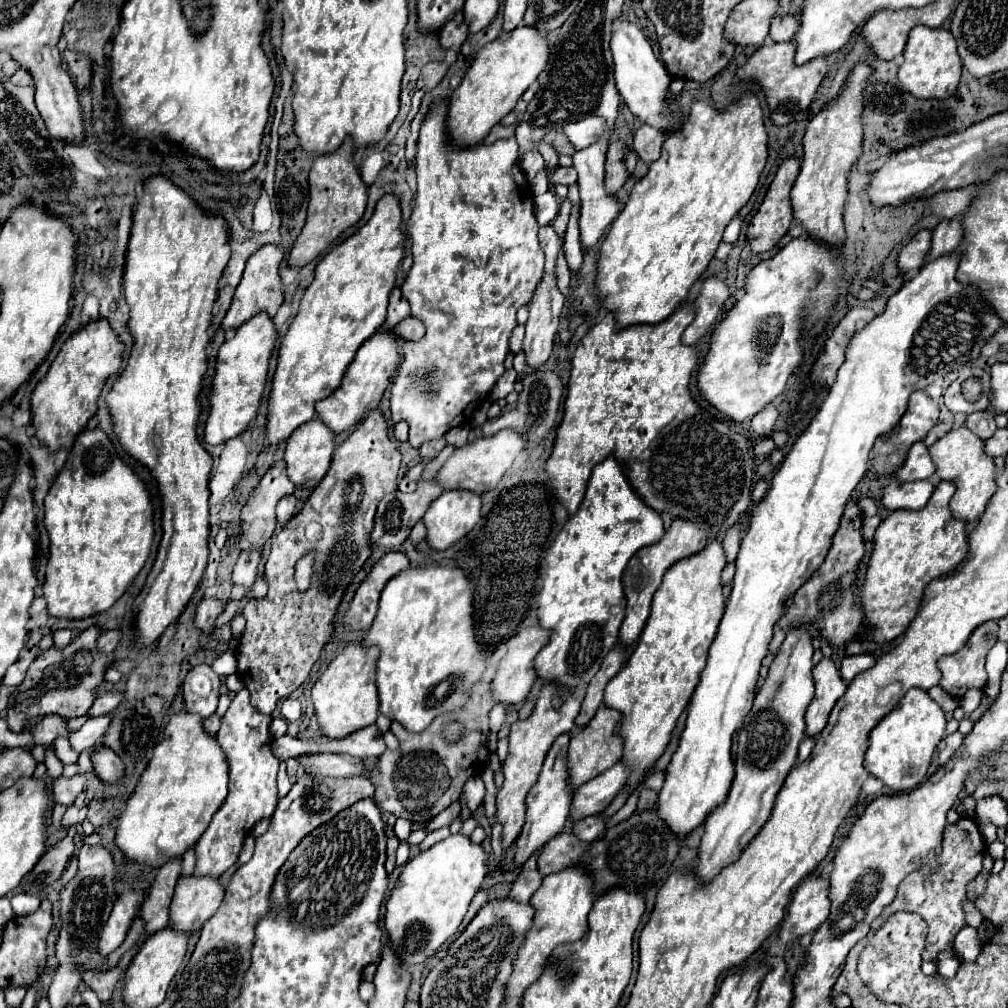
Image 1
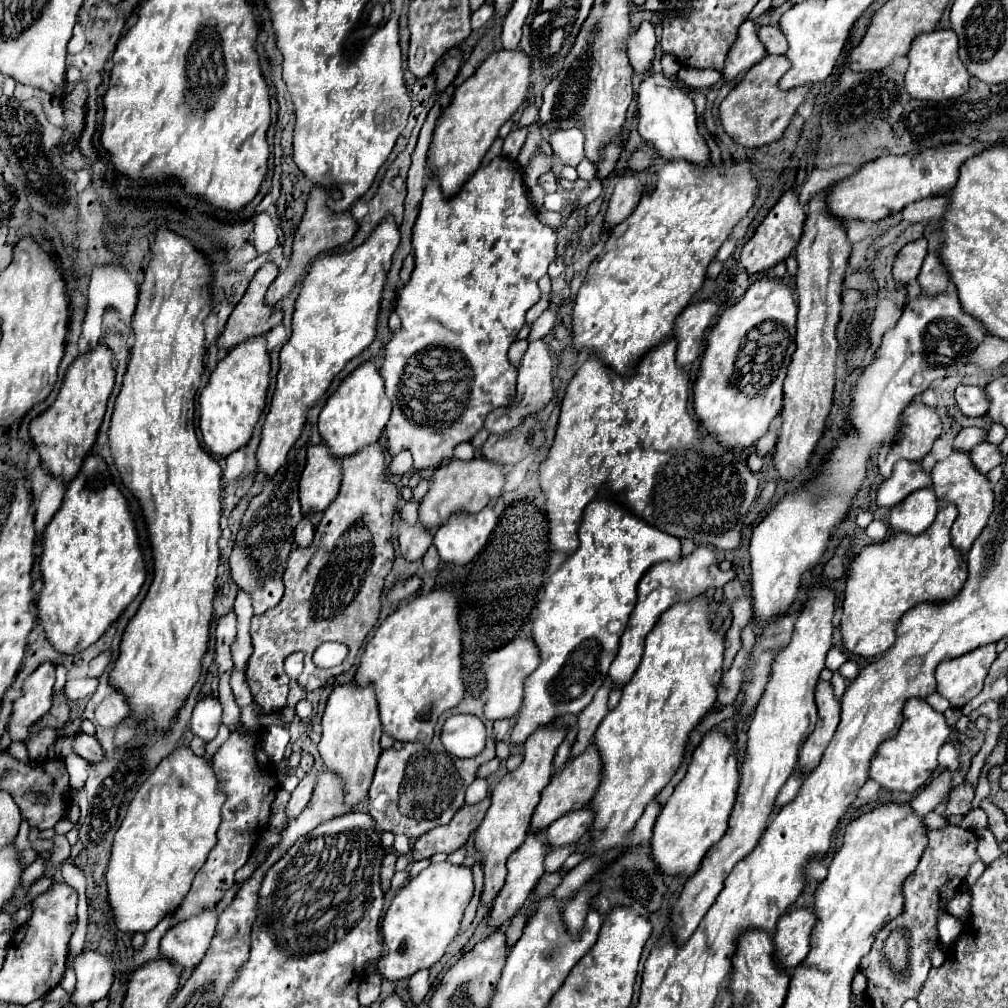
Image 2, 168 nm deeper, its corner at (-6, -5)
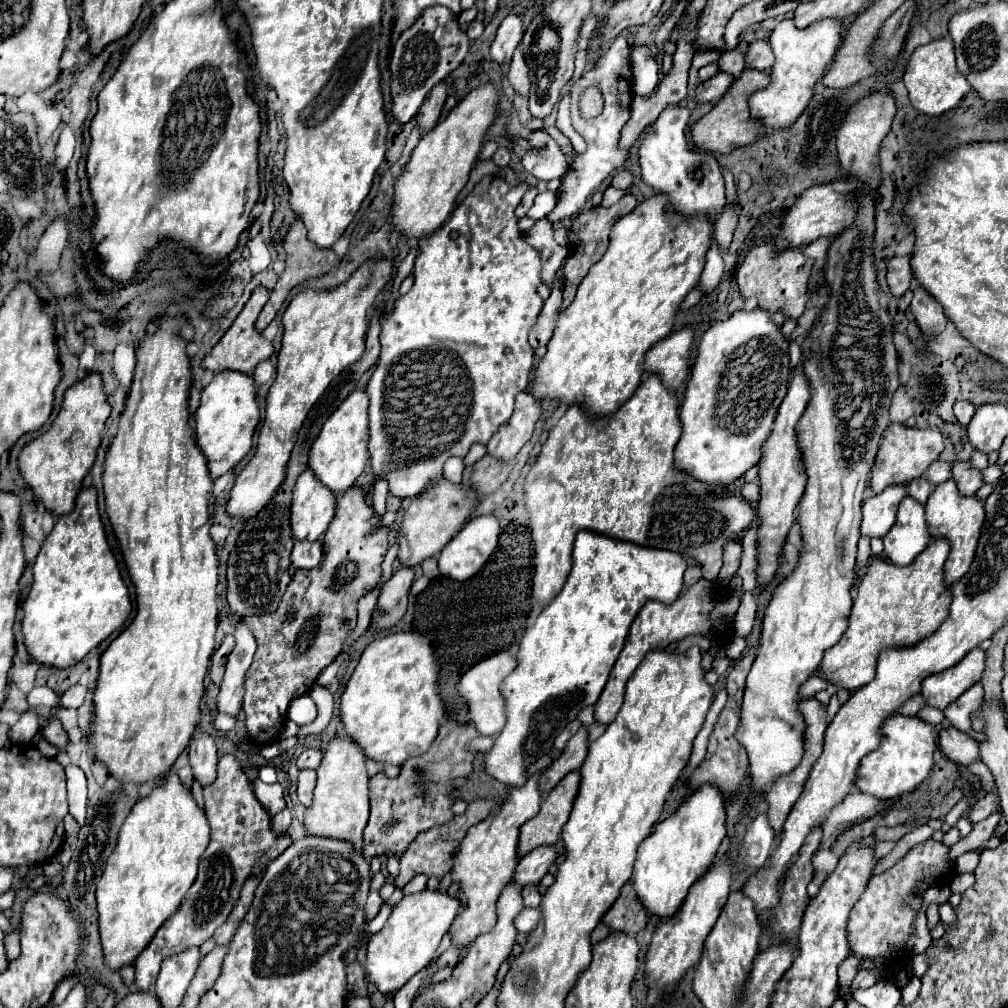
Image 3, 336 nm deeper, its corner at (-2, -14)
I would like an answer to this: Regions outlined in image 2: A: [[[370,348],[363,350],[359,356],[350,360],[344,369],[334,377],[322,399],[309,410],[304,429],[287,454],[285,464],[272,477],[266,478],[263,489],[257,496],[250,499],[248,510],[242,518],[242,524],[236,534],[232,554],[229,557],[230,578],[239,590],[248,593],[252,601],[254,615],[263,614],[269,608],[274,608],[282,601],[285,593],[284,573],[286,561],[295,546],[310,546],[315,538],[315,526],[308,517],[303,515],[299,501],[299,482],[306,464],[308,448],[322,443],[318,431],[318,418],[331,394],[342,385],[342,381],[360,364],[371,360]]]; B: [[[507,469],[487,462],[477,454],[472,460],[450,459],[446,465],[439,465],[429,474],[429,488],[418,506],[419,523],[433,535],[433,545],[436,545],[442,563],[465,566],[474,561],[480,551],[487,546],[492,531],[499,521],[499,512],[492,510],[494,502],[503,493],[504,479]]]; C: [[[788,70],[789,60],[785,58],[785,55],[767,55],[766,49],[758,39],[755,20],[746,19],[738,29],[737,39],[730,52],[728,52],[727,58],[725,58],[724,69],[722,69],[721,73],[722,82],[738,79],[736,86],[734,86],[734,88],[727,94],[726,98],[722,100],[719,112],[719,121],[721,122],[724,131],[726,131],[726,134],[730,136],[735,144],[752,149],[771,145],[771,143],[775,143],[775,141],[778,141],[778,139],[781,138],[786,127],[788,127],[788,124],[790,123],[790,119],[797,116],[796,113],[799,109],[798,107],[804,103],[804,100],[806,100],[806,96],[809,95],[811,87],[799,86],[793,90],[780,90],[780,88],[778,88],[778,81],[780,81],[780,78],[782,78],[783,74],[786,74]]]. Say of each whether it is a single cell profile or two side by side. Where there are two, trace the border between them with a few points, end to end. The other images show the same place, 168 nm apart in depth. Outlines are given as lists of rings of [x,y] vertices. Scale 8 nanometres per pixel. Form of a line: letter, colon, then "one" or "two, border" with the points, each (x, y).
A: two, border (304, 516), (297, 523), (293, 531), (293, 543), (295, 545)
B: two, border (491, 505), (488, 504), (475, 513), (461, 512), (453, 514), (434, 535)
C: two, border (767, 55), (764, 55), (737, 78)

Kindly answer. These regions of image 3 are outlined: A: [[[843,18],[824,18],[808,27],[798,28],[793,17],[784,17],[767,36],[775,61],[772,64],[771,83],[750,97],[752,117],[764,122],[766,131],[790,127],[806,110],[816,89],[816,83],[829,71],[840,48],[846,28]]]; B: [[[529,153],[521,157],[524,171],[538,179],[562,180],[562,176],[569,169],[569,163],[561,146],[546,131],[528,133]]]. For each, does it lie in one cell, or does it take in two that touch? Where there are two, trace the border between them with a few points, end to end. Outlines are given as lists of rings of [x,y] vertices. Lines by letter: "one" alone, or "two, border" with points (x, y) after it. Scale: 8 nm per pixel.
A: one
B: one

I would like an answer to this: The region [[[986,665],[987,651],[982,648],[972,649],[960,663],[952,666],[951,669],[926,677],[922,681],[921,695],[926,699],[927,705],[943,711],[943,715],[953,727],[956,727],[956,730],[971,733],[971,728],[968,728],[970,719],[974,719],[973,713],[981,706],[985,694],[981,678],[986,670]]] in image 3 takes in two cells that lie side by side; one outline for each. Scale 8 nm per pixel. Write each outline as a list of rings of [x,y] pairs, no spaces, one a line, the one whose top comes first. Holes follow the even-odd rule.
[[[982,648],[972,649],[951,669],[926,677],[922,681],[921,695],[927,705],[944,711],[968,688],[981,682],[986,665],[987,651]]]
[[[983,682],[972,685],[943,711],[943,715],[956,730],[971,733],[970,719],[974,719],[973,713],[981,706],[984,694]]]

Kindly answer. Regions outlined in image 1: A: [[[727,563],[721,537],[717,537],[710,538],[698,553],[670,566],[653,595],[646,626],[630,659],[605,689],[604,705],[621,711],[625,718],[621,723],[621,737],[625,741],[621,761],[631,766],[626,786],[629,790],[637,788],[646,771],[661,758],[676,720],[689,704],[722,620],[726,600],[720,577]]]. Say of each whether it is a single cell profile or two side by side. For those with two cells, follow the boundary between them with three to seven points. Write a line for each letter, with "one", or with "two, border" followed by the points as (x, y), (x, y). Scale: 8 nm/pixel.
A: one

